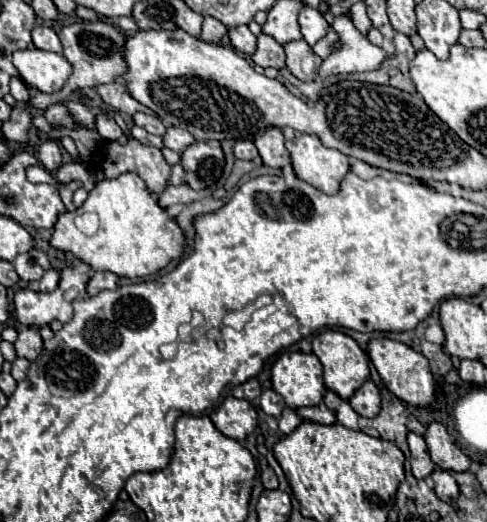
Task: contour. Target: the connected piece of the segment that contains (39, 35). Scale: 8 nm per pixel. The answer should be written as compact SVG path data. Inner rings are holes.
M38 26L32 30L32 42L36 48L40 50L50 50L50 52L56 52L56 54L62 54L62 44L60 44L60 38L56 36L56 32L52 28L46 28L46 26Z

